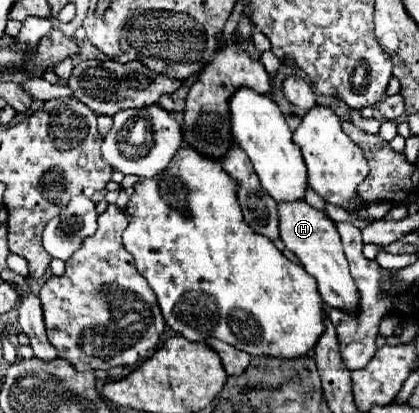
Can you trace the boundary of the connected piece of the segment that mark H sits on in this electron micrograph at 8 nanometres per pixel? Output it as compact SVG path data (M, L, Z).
M279 203L279 229L281 229L281 239L285 247L293 251L297 259L301 261L301 265L305 267L305 271L317 279L323 301L329 307L355 313L359 303L357 301L359 291L349 273L349 263L345 259L335 223L327 219L321 211L309 207L307 203Z

